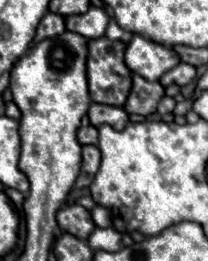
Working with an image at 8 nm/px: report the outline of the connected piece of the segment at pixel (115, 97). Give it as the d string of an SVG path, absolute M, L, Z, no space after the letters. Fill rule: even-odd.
M106 35L88 41L88 87L94 103L124 107L132 73L124 63L124 41L110 41Z

